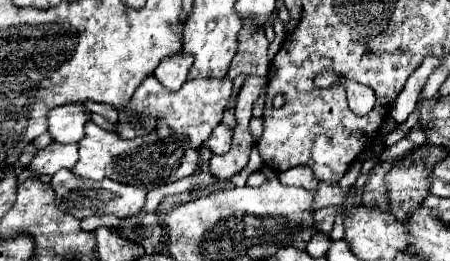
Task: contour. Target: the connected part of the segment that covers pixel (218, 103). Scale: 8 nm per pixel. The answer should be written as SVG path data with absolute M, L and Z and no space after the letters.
M150 75L138 85L132 97L132 105L128 103L126 107L118 109L118 121L114 123L116 127L114 133L120 135L122 139L130 139L136 135L156 131L156 127L162 125L164 121L164 125L168 125L176 137L182 137L190 147L196 149L202 145L206 135L210 135L210 131L220 123L230 93L232 93L232 81L228 77L208 81L206 79L186 81L180 87L180 91L168 91L154 75Z

